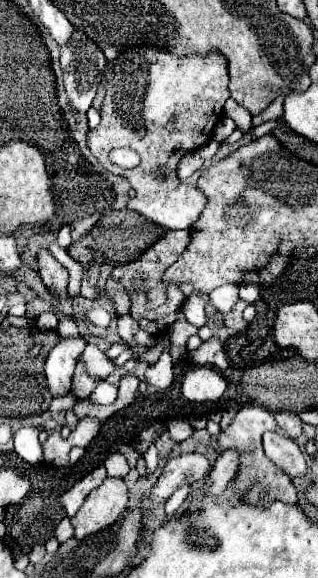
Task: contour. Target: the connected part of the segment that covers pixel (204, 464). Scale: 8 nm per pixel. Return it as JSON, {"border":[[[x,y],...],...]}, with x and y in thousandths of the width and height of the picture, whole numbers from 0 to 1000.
{"border":[[[575,784],[550,794],[538,794],[519,804],[513,822],[500,825],[494,839],[475,849],[469,884],[481,884],[481,888],[500,884],[563,839],[613,836],[613,832],[651,825],[657,815],[664,815],[664,801],[632,784]]]}

